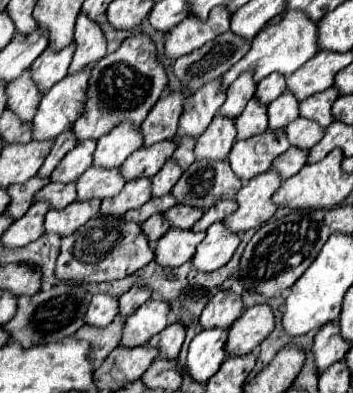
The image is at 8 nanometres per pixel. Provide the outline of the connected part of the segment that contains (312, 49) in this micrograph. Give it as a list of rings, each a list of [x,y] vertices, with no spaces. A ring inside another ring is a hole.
[[[288,10],[288,14],[284,14],[280,24],[264,26],[254,36],[248,54],[244,54],[244,58],[240,58],[240,62],[236,62],[236,66],[232,66],[232,70],[226,70],[220,76],[222,90],[226,90],[242,72],[252,72],[254,82],[260,82],[262,78],[266,78],[272,72],[288,76],[296,68],[300,68],[304,62],[308,62],[316,52],[318,52],[318,48],[316,48],[316,24],[312,24],[312,20],[308,20],[304,12]]]

